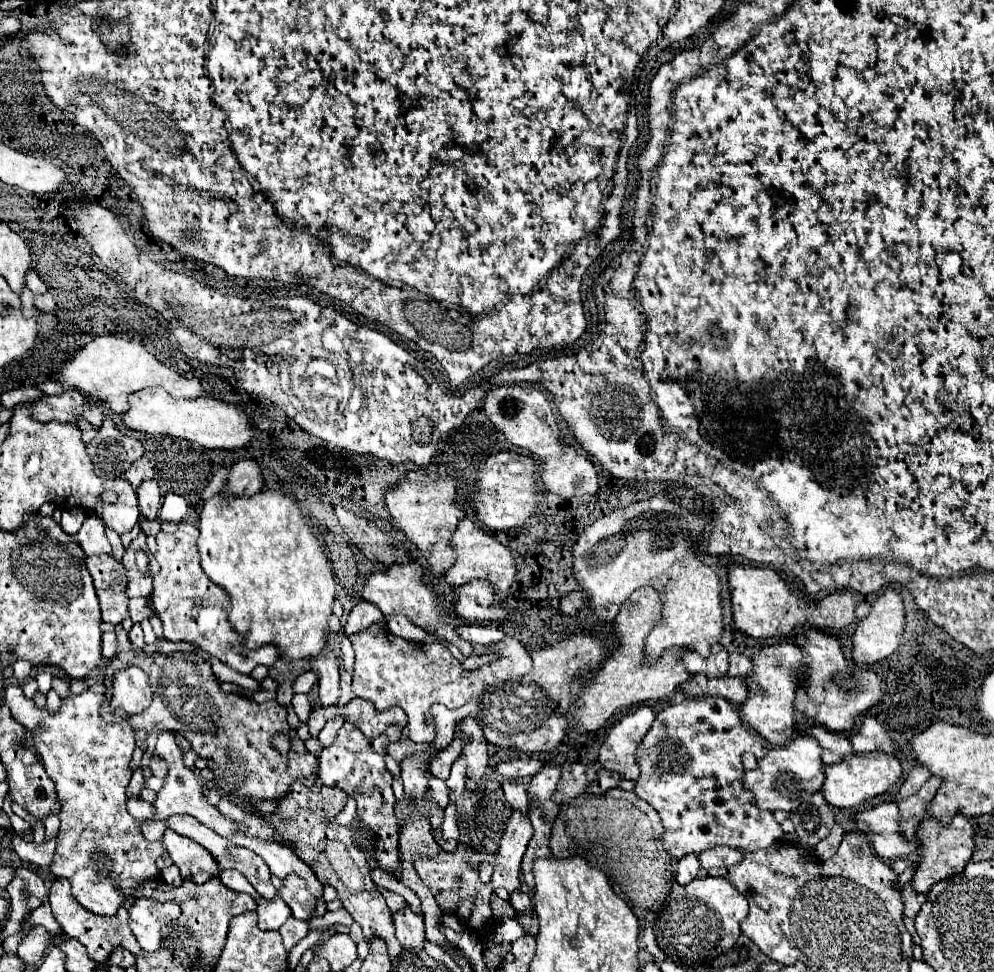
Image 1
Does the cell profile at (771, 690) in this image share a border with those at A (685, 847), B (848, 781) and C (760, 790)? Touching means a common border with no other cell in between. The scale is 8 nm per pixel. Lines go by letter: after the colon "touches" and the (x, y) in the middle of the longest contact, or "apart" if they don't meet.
A: touches (750, 728)
B: apart
C: touches (782, 744)

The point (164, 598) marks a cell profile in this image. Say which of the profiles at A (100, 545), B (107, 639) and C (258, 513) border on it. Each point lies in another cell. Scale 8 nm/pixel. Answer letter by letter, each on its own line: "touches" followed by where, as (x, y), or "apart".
A: apart
B: apart
C: touches (229, 601)

